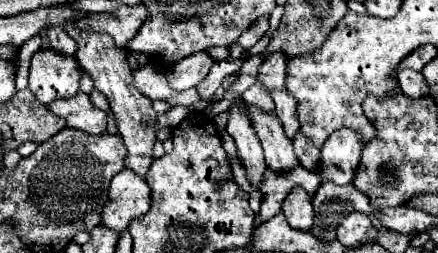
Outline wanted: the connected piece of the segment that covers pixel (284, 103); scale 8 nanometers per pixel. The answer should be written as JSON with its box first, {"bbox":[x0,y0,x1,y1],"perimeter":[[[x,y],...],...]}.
{"bbox":[272,90,300,140],"perimeter":[[[276,90],[276,94],[272,94],[272,98],[276,104],[276,116],[280,118],[286,136],[290,140],[294,140],[294,136],[300,130],[300,122],[296,118],[296,100],[286,90]]]}

